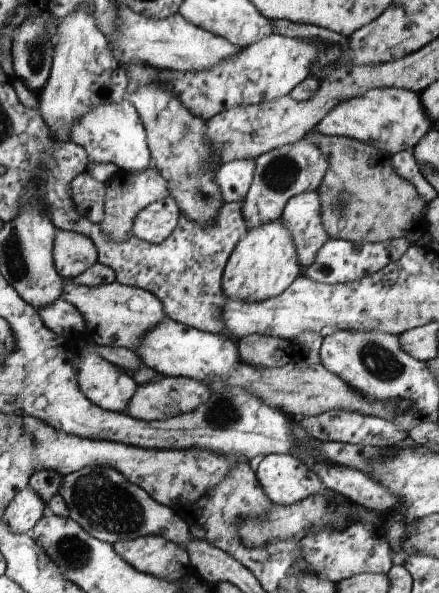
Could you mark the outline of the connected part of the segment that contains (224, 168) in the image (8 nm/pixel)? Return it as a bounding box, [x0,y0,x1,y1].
[214,159,254,204]

